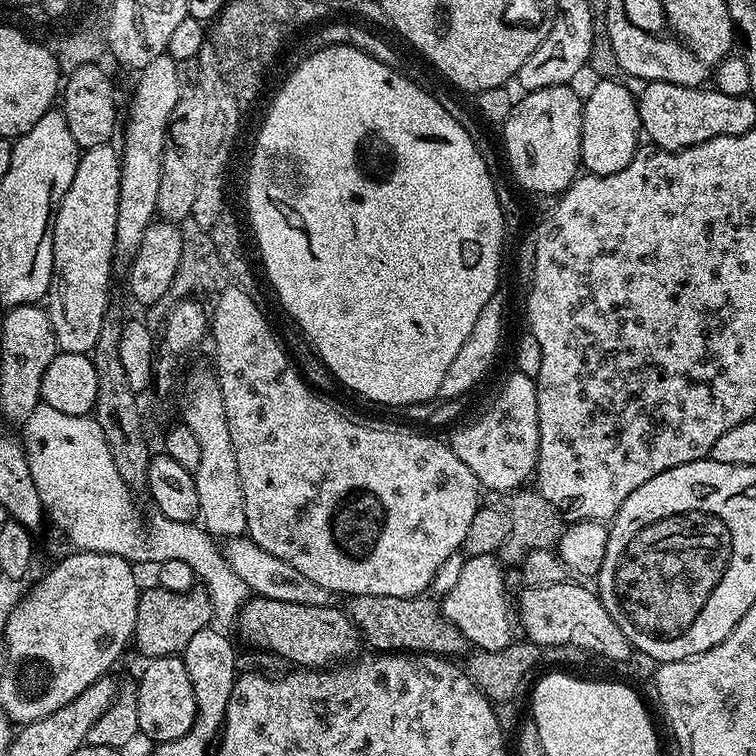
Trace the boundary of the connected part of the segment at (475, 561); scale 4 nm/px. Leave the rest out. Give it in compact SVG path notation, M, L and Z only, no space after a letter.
M495 555L468 556L454 590L450 590L442 598L444 617L464 635L465 641L473 649L482 652L497 652L514 640L514 608L513 605L512 608L508 605L508 588L504 585L504 572L496 559Z

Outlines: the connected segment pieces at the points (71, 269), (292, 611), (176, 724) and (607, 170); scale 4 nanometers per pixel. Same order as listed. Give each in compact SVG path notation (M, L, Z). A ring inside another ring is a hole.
M111 143L99 144L93 148L85 148L81 151L78 170L74 170L74 182L70 182L70 190L62 198L62 202L56 211L56 221L52 223L52 245L54 246L54 262L52 263L52 281L48 287L46 297L46 311L50 322L54 326L54 338L57 349L61 352L83 352L91 353L92 347L98 342L98 333L102 331L102 318L106 314L110 297L108 287L112 284L112 260L116 250L116 227L118 226L118 186L122 182L122 170L120 169L119 151Z
M253 595L241 608L238 625L254 647L277 652L282 659L293 660L296 663L293 665L304 670L324 670L339 665L362 648L359 629L343 607L336 607L298 606L298 602L278 602L274 598Z
M179 655L154 656L145 664L148 665L140 676L140 684L135 685L140 736L156 744L174 742L174 738L182 738L194 726L196 703L190 674L186 674L186 666Z
M619 79L595 81L592 93L584 100L582 146L583 167L594 176L609 176L622 170L633 158L642 140L637 97Z

